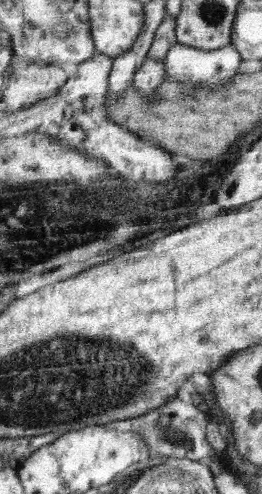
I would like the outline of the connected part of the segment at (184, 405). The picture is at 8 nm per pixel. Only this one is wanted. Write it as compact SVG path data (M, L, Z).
M173 397L163 407L154 409L147 414L131 418L130 431L143 435L149 453L151 455L175 457L175 459L193 459L194 461L207 461L216 463L219 453L212 449L207 439L207 428L209 428L209 415L201 413L197 406L191 401L183 401L179 397Z

